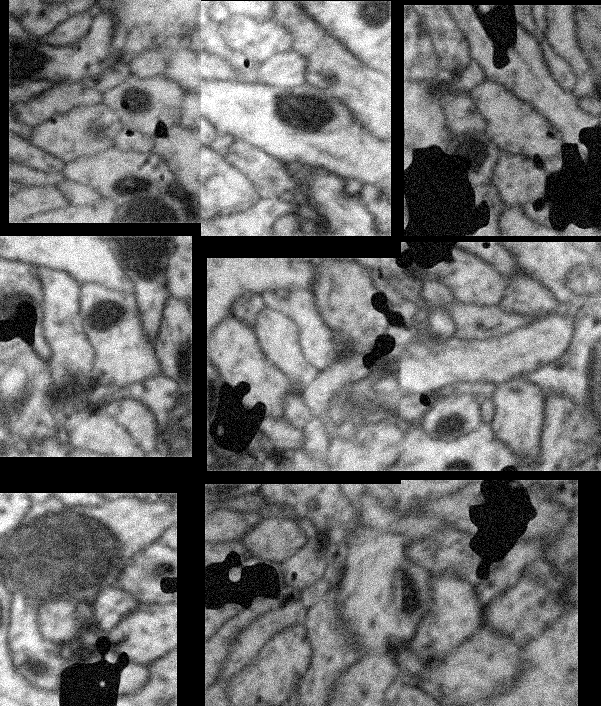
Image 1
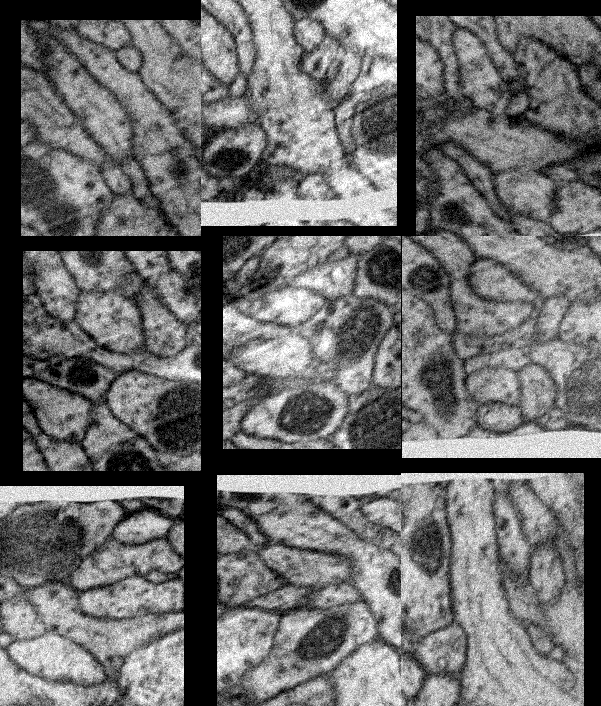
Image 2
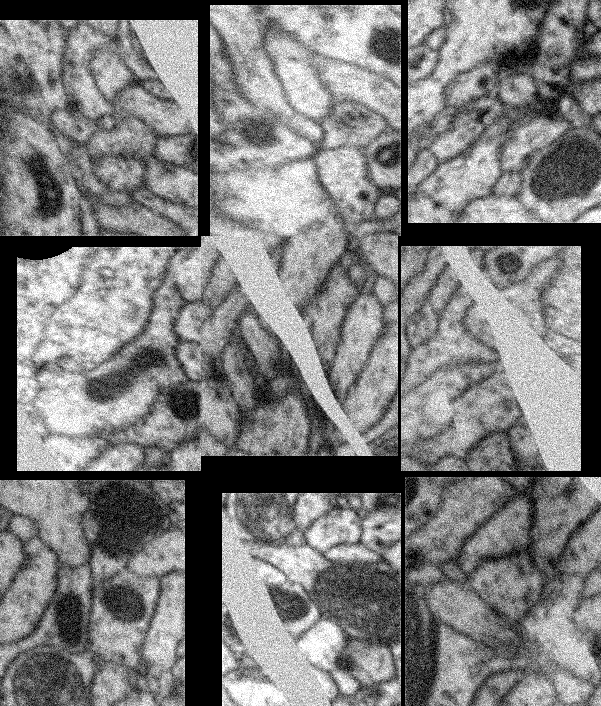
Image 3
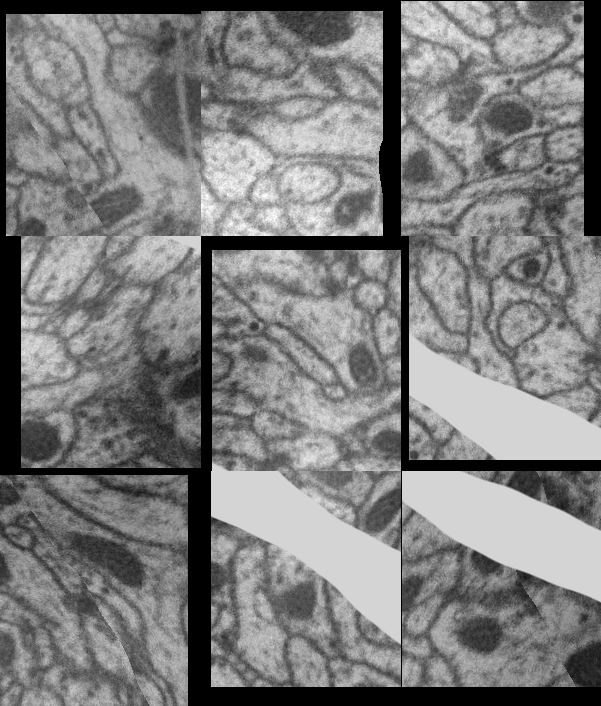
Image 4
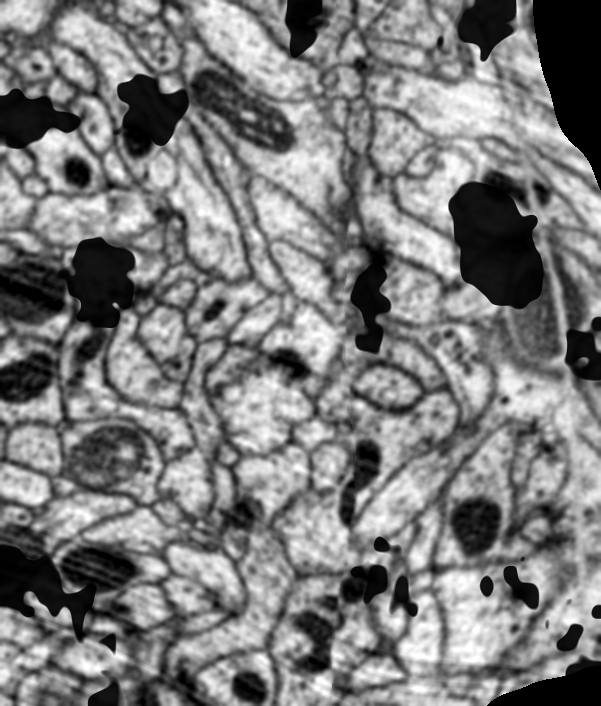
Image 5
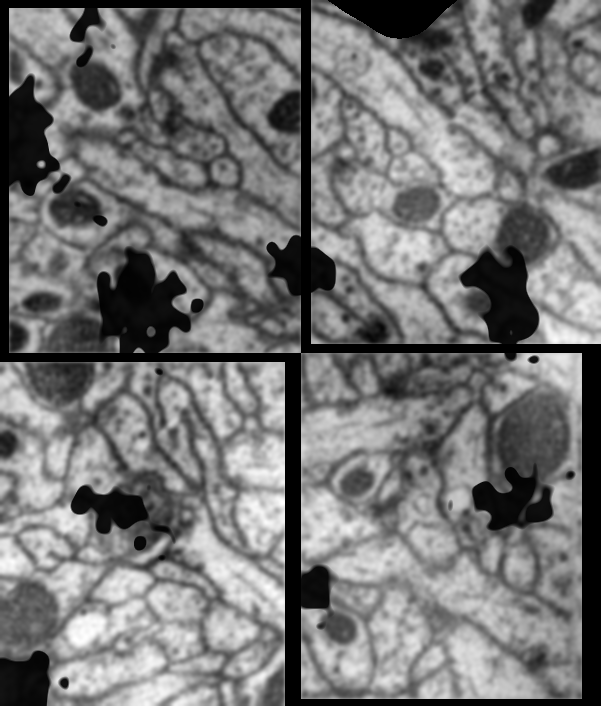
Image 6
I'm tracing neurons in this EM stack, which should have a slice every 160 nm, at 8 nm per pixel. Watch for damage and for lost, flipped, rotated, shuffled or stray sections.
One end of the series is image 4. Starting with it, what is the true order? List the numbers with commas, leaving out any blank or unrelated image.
4, 5, 3, 1, 6, 2

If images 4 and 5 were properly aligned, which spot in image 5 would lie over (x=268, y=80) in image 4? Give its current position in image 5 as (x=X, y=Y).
(x=421, y=51)

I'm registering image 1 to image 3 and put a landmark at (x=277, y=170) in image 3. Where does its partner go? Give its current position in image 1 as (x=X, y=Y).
(x=524, y=621)

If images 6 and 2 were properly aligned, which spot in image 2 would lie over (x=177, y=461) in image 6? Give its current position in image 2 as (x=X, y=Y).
(x=452, y=136)

